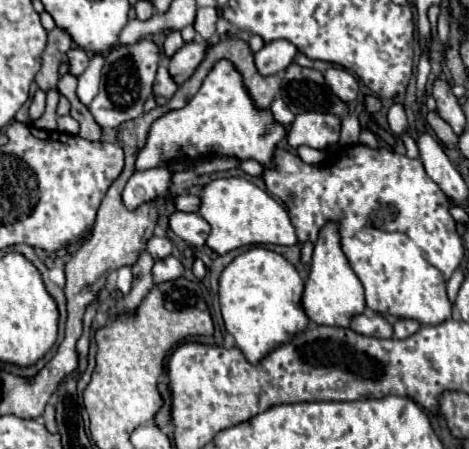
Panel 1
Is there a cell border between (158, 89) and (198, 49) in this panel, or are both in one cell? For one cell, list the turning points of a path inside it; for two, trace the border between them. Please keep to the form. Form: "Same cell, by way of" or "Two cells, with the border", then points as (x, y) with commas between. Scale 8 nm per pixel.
Two cells, with the border (167, 61), (169, 73), (171, 74), (171, 77), (173, 77), (173, 79), (177, 82), (178, 86)

